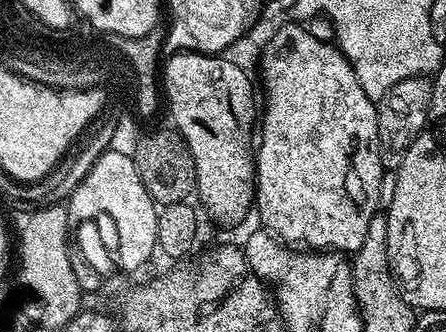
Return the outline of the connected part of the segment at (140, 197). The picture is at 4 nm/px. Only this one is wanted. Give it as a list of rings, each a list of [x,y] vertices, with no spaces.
[[[111,147],[96,159],[71,193],[74,202],[69,209],[79,221],[96,218],[99,213],[111,215],[117,223],[118,244],[123,244],[128,263],[143,265],[157,253],[159,209],[137,171],[134,156],[130,152],[118,153],[116,149]]]

